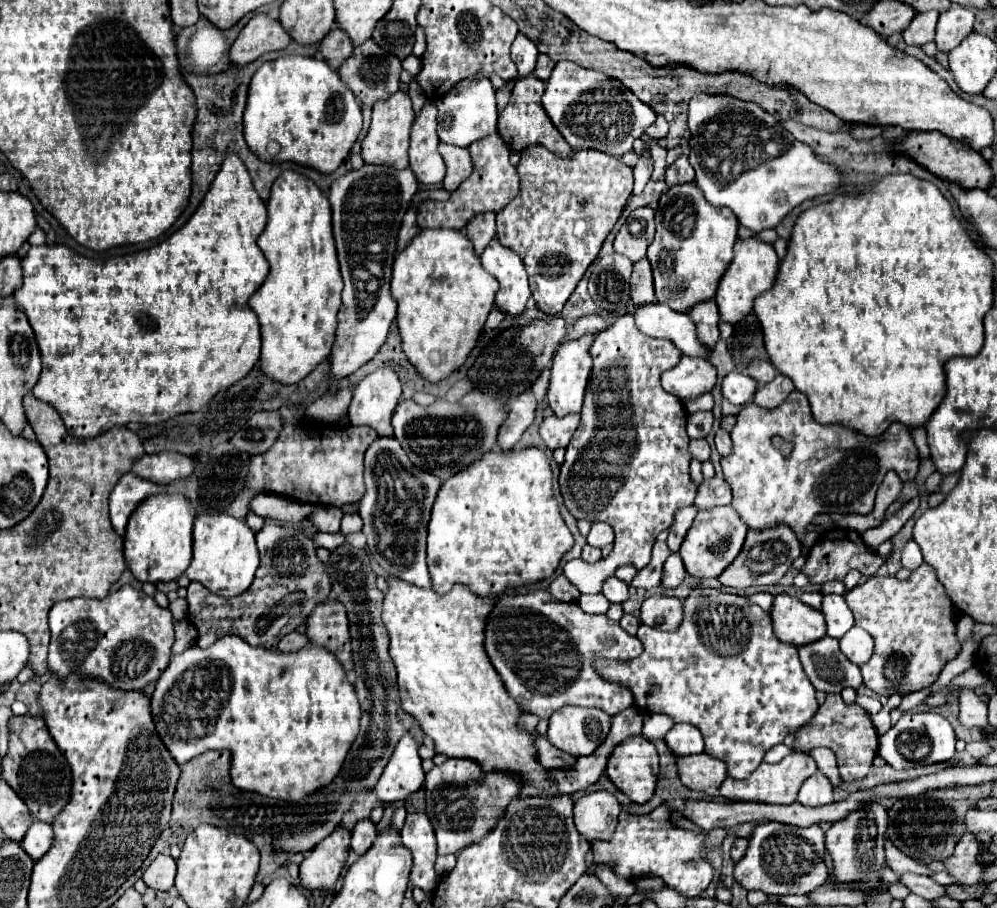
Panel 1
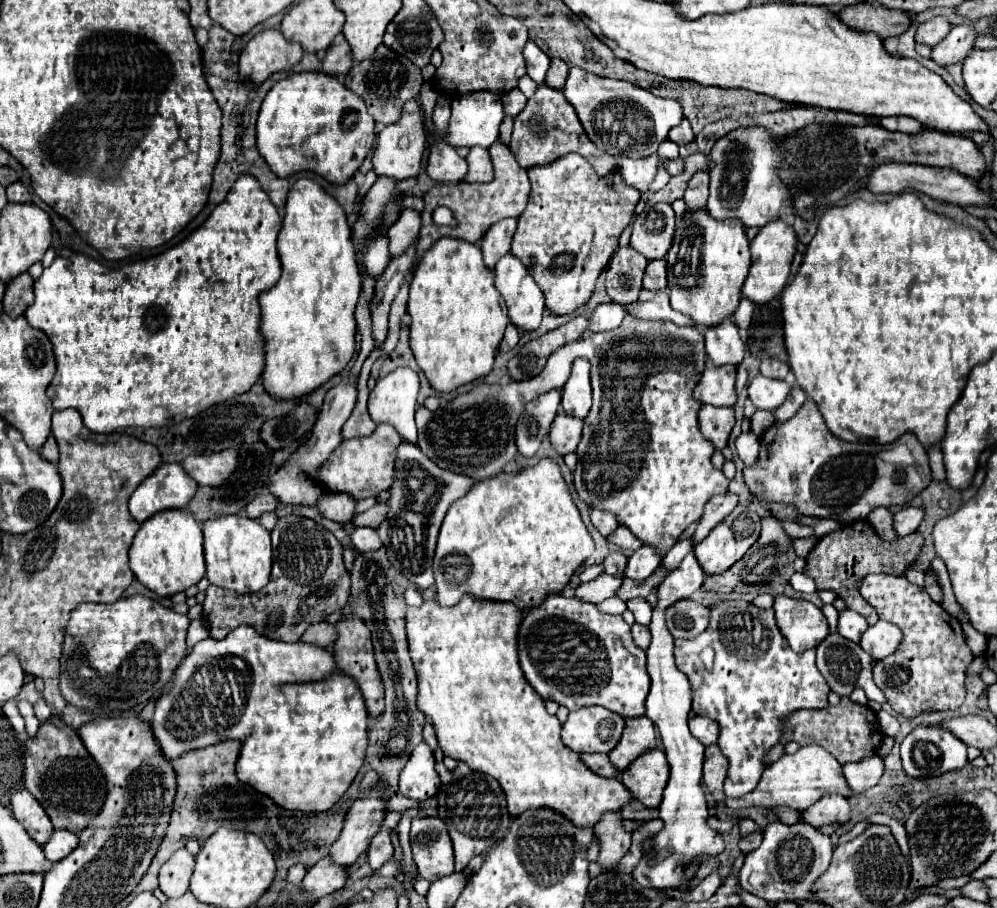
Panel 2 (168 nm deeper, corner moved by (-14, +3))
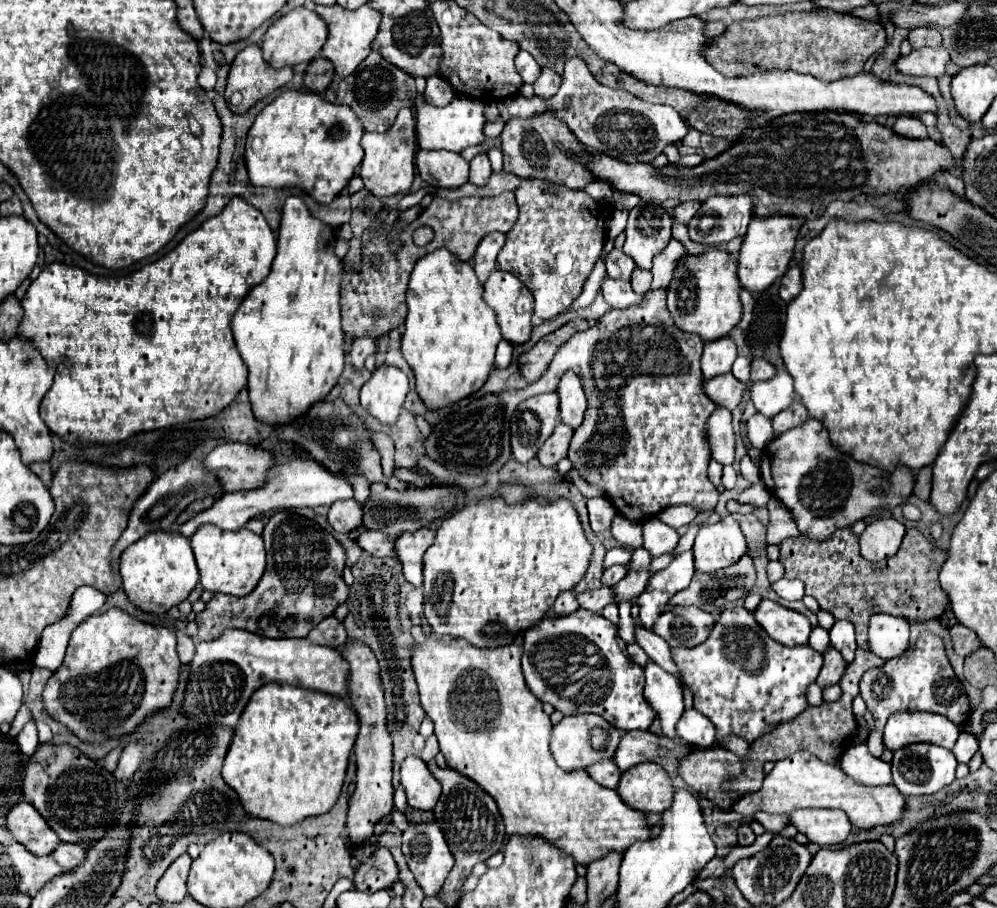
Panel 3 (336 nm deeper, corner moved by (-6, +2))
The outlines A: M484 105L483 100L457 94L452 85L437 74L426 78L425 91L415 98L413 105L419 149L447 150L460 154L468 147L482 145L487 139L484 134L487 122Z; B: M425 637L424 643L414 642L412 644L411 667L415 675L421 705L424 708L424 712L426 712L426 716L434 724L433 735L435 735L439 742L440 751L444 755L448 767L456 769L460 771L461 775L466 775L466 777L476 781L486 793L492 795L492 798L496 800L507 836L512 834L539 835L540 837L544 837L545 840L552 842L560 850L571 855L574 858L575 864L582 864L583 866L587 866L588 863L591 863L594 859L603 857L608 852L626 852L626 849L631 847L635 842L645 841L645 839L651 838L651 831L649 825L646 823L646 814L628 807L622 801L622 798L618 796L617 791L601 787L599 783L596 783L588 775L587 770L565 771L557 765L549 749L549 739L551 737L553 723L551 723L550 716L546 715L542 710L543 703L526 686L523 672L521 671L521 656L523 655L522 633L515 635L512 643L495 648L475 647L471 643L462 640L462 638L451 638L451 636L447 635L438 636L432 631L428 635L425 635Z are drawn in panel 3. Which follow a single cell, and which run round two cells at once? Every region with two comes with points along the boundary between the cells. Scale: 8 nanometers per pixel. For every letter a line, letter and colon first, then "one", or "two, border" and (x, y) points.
A: two, border (456, 93), (445, 105), (434, 105), (428, 102), (422, 95)
B: one

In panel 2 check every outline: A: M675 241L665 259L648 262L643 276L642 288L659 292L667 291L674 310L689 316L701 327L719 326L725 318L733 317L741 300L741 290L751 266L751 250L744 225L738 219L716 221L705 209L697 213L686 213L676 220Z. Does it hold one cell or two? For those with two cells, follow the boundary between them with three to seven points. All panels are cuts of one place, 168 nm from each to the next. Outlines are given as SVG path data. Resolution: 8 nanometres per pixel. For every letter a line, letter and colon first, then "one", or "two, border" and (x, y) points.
A: two, border (665, 259), (666, 275), (667, 290)

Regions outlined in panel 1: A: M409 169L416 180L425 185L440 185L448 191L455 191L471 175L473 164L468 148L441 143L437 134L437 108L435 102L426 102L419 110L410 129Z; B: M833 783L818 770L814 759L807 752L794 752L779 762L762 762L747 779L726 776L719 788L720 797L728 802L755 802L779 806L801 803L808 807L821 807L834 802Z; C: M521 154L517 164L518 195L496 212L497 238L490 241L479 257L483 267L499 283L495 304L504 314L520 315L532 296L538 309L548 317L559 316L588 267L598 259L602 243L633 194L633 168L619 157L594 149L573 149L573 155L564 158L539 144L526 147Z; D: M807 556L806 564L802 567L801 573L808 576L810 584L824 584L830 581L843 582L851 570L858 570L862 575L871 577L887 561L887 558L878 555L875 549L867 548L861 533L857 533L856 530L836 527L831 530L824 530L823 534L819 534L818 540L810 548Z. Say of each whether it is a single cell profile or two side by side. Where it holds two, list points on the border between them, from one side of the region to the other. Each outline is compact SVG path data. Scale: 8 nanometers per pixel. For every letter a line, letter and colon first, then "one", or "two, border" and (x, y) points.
A: two, border (440, 142), (437, 150), (445, 167), (441, 183)
B: two, border (817, 770), (799, 786), (796, 796), (797, 801)
C: two, border (497, 238), (505, 247), (511, 248), (521, 259), (531, 295)
D: one

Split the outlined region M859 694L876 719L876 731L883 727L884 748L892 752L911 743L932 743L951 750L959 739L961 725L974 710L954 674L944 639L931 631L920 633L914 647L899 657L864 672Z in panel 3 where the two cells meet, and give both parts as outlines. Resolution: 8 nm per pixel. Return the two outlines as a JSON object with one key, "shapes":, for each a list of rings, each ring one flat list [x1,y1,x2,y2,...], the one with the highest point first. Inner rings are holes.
{"shapes":[[[931,631,920,633,914,647,907,649,899,657,885,660,881,666,864,672,859,684,859,694,866,702,872,719,876,719,876,731,880,731,890,715,896,712,936,713,961,726,974,710,966,697,963,684,954,674,944,639]],[[896,712,883,727,883,743,892,752,911,743,932,743,951,750,961,730,957,723,936,713]]]}

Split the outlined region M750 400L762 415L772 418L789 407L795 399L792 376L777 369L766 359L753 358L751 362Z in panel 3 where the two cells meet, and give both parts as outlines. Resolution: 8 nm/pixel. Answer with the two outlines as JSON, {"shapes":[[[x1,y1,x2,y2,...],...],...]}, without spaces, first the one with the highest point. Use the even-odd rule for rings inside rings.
{"shapes":[[[753,358,751,362,750,383,756,381,767,381,775,377,777,369,766,359]],[[785,370,777,372,767,381,751,382,748,388,754,407,768,418,774,417,797,399,792,376]]]}

